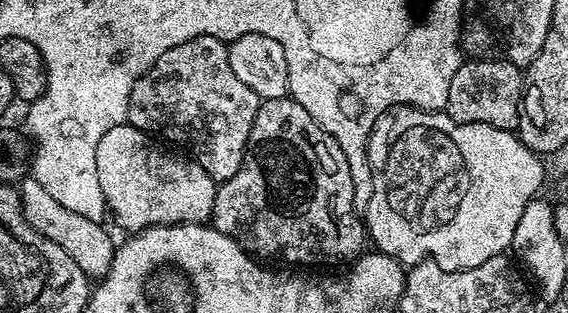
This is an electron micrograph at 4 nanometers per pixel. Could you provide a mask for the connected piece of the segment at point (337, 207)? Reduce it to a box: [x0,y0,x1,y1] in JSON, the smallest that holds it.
[210,96,366,267]

